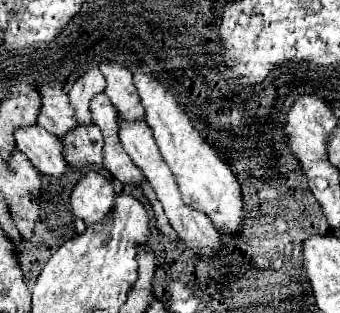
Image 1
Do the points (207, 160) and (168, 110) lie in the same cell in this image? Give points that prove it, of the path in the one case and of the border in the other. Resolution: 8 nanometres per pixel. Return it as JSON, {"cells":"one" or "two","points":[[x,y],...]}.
{"cells":"one","points":[[184,132]]}

